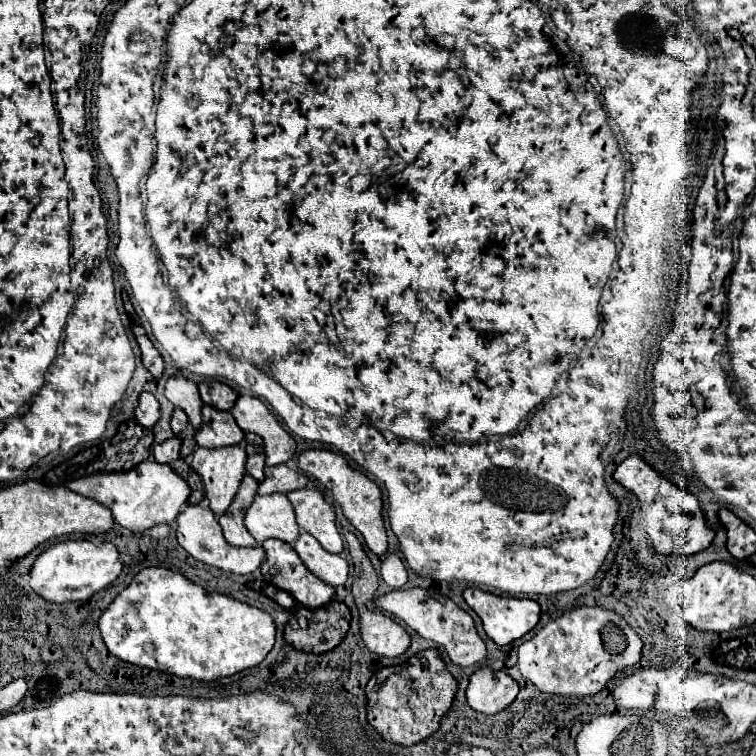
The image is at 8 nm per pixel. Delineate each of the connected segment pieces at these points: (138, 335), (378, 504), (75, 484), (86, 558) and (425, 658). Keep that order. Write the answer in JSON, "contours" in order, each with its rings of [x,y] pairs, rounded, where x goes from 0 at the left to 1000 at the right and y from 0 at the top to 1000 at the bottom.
{"contours":[[[[179,417],[179,430],[176,430],[176,440],[179,440],[179,448],[187,459],[187,470],[189,470],[189,483],[202,493],[202,499],[213,499],[216,493],[216,472],[210,470],[210,464],[205,462],[205,456],[200,454],[200,448],[194,446],[192,435],[187,433],[181,417]]],[[[406,594],[406,597],[401,597],[396,602],[396,620],[403,628],[411,628],[419,636],[425,636],[430,642],[430,647],[440,652],[443,663],[454,671],[456,684],[480,708],[485,724],[496,734],[509,734],[509,729],[512,729],[512,705],[509,705],[509,694],[507,694],[507,684],[504,684],[507,657],[504,657],[504,647],[499,644],[499,639],[493,639],[478,623],[470,623],[467,618],[462,618],[456,604],[451,604],[448,599],[440,599],[435,594]]],[[[202,604],[189,610],[187,615],[171,623],[152,623],[152,626],[128,626],[118,631],[99,634],[89,639],[89,644],[110,657],[118,657],[134,668],[139,668],[149,689],[173,702],[192,702],[210,692],[226,692],[237,681],[242,665],[253,652],[253,644],[245,634],[239,634],[224,615],[208,612]]],[[[91,713],[75,721],[67,721],[62,729],[57,729],[46,739],[46,747],[41,750],[38,774],[44,776],[49,787],[70,798],[112,795],[126,782],[149,771],[157,758],[160,758],[160,742],[157,742],[157,731],[152,721],[147,718],[126,721],[115,713],[99,713],[99,716]]],[[[565,858],[552,866],[546,866],[536,880],[515,882],[501,888],[496,896],[485,903],[485,954],[499,964],[499,970],[509,980],[520,980],[528,985],[549,985],[554,980],[562,980],[570,970],[575,970],[583,959],[583,951],[594,943],[594,935],[599,933],[599,922],[604,917],[604,901],[591,888],[583,866],[578,858]]]]}

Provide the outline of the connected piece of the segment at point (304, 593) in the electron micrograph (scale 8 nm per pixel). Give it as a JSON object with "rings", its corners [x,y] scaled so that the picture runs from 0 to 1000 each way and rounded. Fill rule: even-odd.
{"rings":[[[353,713],[353,716],[348,718],[348,726],[351,726],[351,731],[353,731],[351,745],[345,747],[345,758],[348,758],[351,769],[356,769],[356,771],[361,771],[364,776],[369,776],[369,779],[385,784],[385,787],[388,787],[401,803],[406,803],[406,806],[422,806],[422,803],[430,800],[435,792],[440,792],[443,779],[440,779],[435,771],[430,771],[430,769],[425,769],[422,763],[417,763],[409,753],[403,753],[401,742],[393,737],[393,731],[385,726],[382,718],[372,718],[369,713]]]}

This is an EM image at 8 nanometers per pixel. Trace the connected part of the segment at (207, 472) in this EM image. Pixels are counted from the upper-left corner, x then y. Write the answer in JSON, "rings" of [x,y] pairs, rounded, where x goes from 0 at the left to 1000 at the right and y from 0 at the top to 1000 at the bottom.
{"rings":[[[316,589],[271,594],[261,591],[253,602],[253,618],[266,628],[276,671],[284,681],[295,681],[306,668],[319,634],[324,628],[327,599]]]}

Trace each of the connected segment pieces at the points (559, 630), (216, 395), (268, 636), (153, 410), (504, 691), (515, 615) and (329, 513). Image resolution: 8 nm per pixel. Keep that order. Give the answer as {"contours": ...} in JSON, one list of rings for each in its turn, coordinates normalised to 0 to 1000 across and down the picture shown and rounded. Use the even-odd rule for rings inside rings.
{"contours":[[[[766,803],[726,821],[708,843],[687,853],[687,888],[713,914],[750,922],[790,919],[800,906],[848,872],[845,840],[811,808]]],[[[269,504],[263,509],[263,520],[266,520],[269,533],[274,533],[284,541],[292,541],[292,544],[303,544],[316,525],[316,520],[311,515],[306,515],[298,507],[290,507],[290,504]]],[[[194,750],[184,755],[171,776],[165,776],[136,808],[131,816],[131,835],[144,864],[160,874],[234,896],[253,896],[261,901],[284,901],[290,896],[303,896],[321,885],[337,882],[353,869],[364,851],[364,821],[353,808],[292,784],[274,784],[239,758],[224,755],[218,750]],[[194,848],[202,848],[208,856],[202,866],[189,864],[189,853]]],[[[187,520],[184,536],[179,541],[179,554],[189,565],[202,565],[210,557],[210,530],[200,520]]],[[[634,885],[620,896],[618,930],[642,946],[655,946],[671,938],[687,917],[687,906],[665,888]]],[[[618,776],[612,782],[612,792],[636,816],[642,837],[657,853],[671,853],[671,851],[676,851],[681,845],[689,845],[713,821],[713,800],[705,792],[694,792],[694,790],[657,790],[652,784],[642,784],[642,782],[628,779],[628,776]]],[[[401,644],[385,649],[380,657],[390,671],[396,697],[411,705],[435,731],[451,731],[454,713],[443,694],[443,676],[440,668],[430,663],[427,652],[422,647]]]]}

